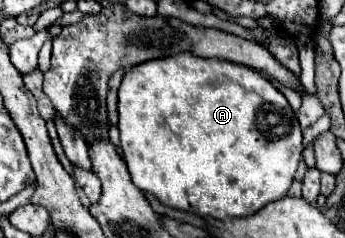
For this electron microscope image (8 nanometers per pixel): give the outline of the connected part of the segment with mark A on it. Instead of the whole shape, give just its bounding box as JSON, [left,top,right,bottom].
[119,52,303,220]

